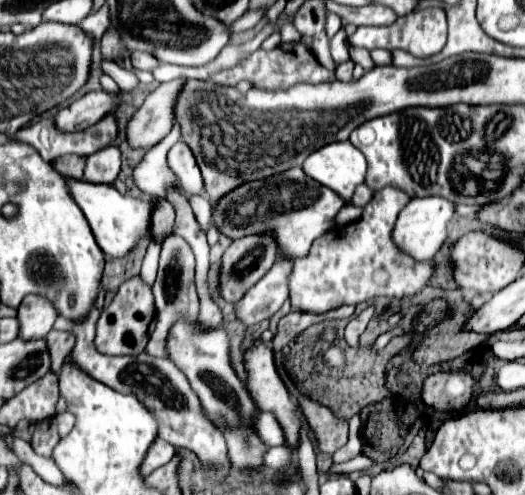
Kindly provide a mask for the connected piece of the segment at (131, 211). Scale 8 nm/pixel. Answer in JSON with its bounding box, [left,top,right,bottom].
[69,180,153,258]

